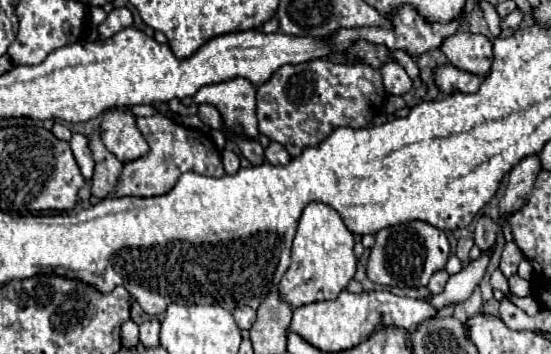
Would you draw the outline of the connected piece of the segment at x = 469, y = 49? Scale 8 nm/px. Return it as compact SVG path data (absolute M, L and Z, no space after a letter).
M457 31L447 37L441 45L449 63L461 71L485 77L493 61L493 45L483 35L473 35L469 31Z

